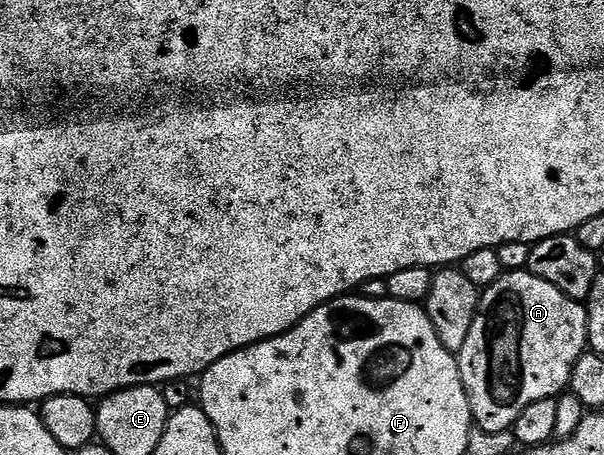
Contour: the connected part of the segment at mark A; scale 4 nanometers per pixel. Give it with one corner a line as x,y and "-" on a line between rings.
528,270
503,271
502,276
481,293
478,313
464,346
456,353
462,385
468,394
473,423
485,432
511,431
524,406
540,398
557,398
570,387
572,366
588,348
588,314
585,303
564,295
552,282
536,278

